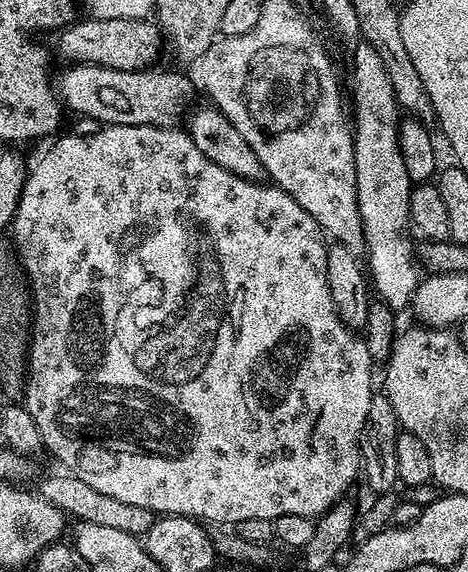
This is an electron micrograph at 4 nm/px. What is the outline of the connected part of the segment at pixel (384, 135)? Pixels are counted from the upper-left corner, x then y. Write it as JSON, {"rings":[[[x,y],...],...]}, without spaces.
{"rings":[[[365,41],[359,42],[354,51],[354,115],[352,111],[352,130],[354,133],[354,156],[356,157],[356,193],[360,221],[364,229],[366,243],[366,265],[369,280],[377,298],[394,311],[411,304],[415,289],[420,282],[418,275],[418,259],[416,249],[412,247],[410,233],[410,193],[412,184],[408,177],[408,169],[404,169],[404,157],[398,148],[398,125],[400,108],[398,98],[388,81],[388,69],[380,61],[380,55],[372,45]]]}

